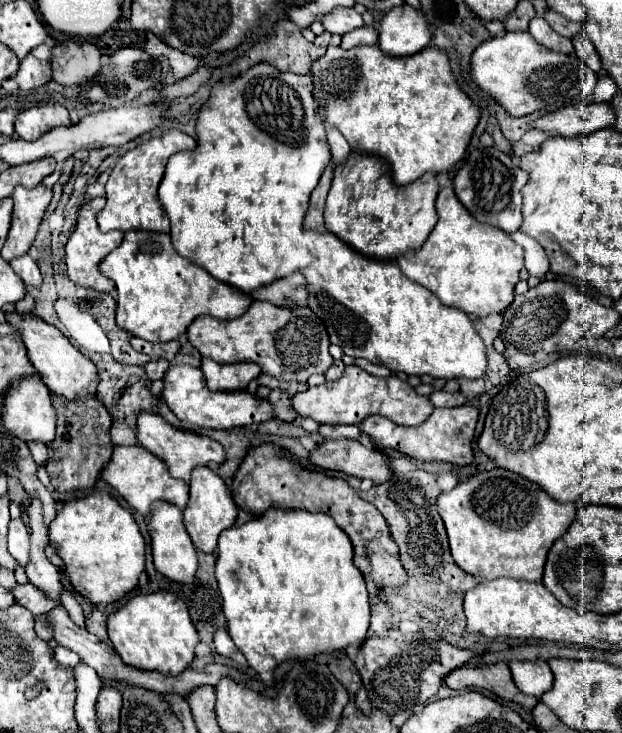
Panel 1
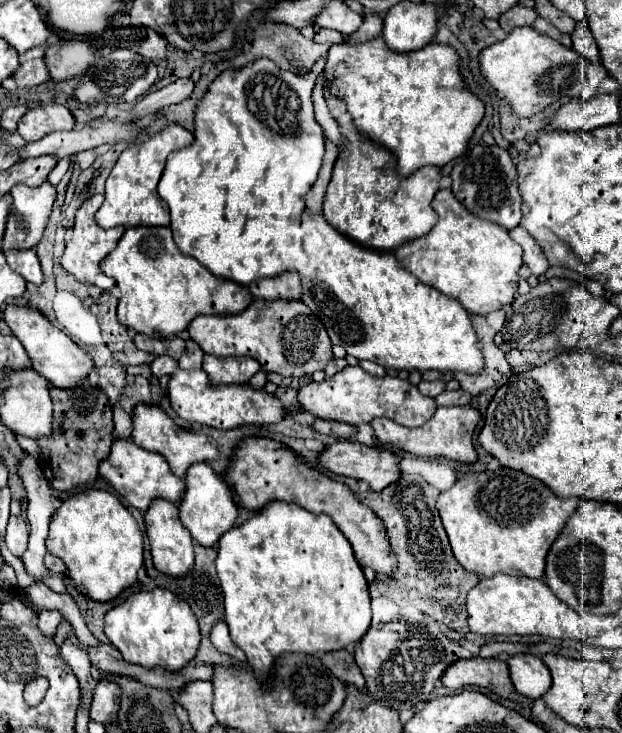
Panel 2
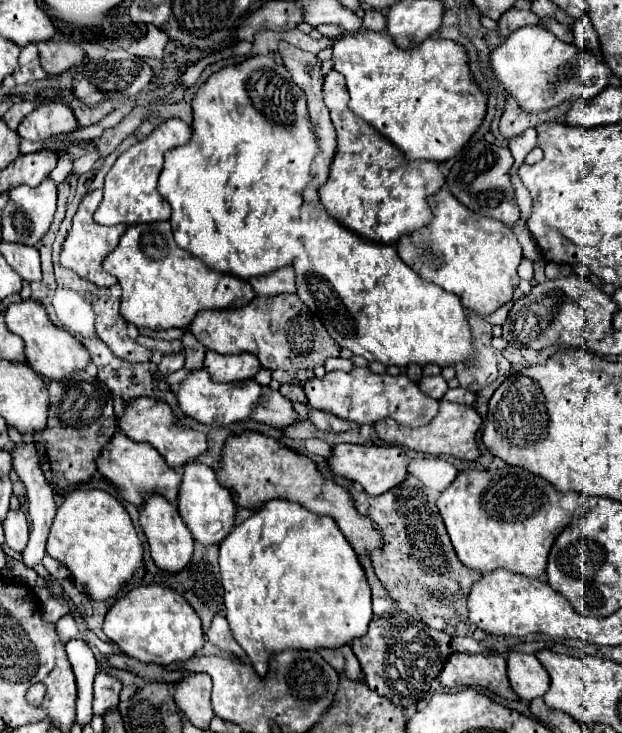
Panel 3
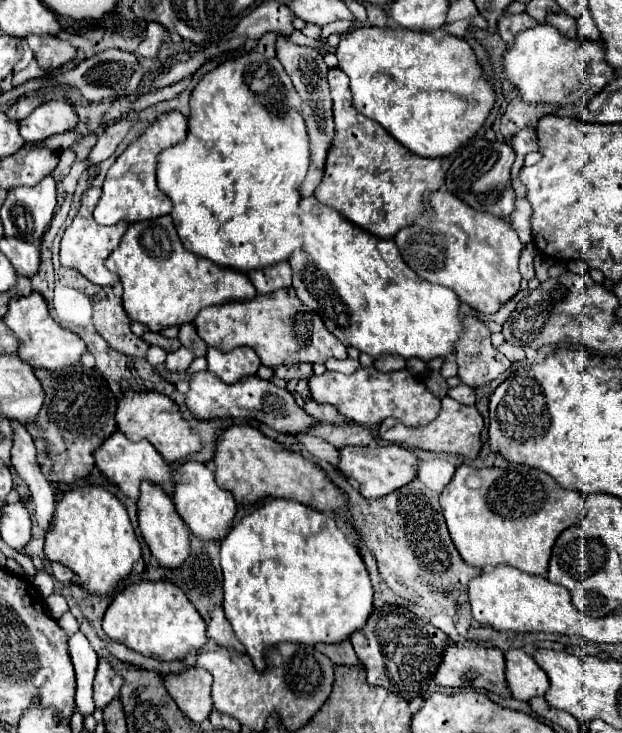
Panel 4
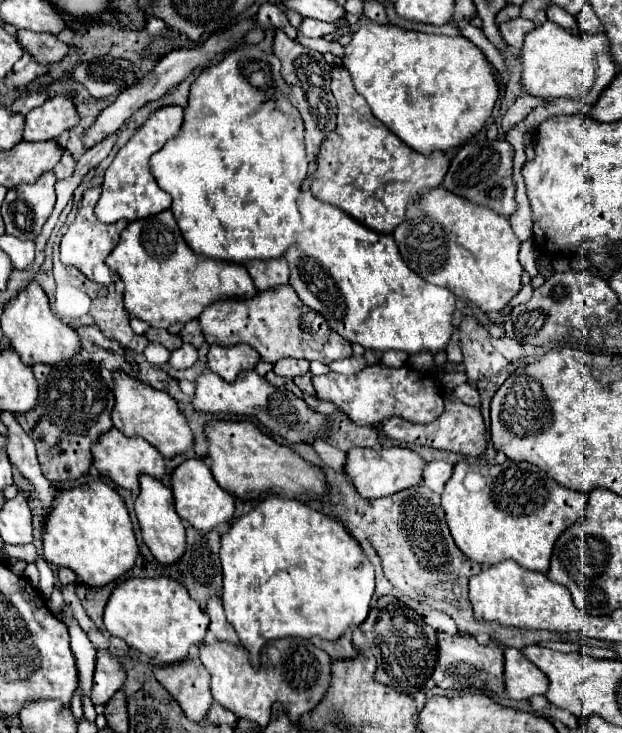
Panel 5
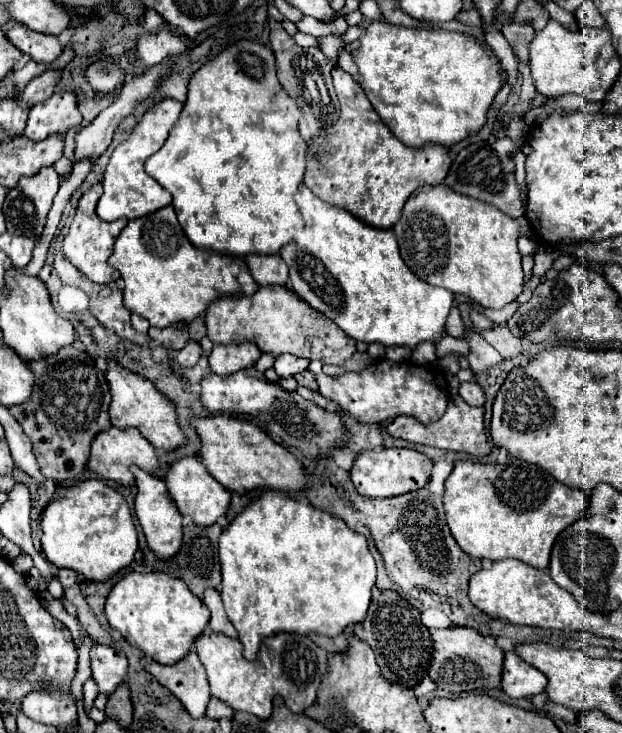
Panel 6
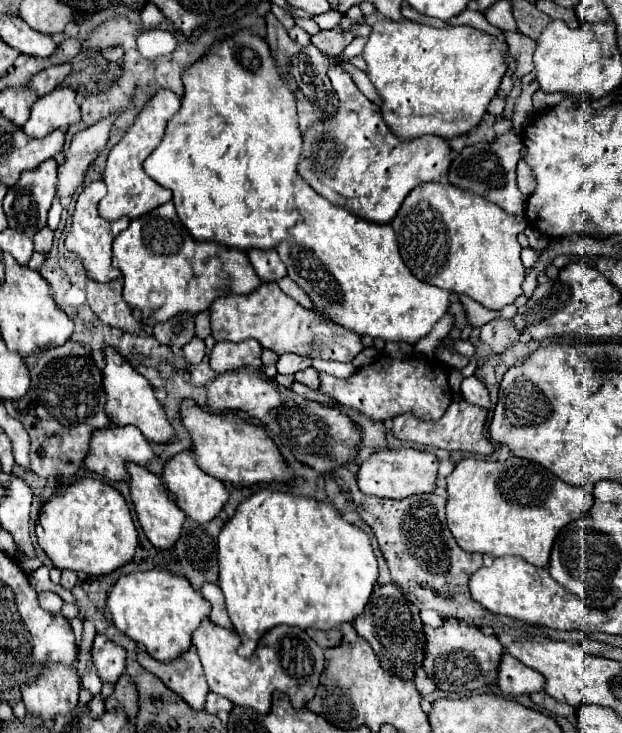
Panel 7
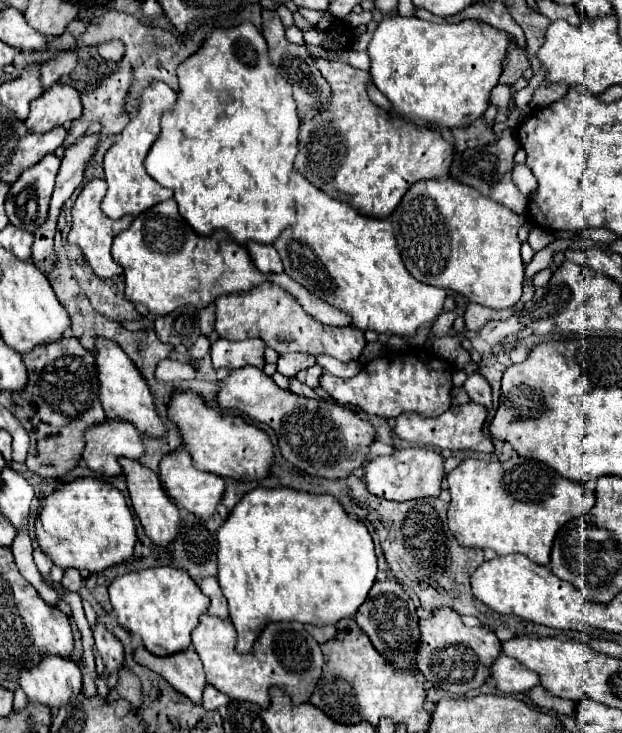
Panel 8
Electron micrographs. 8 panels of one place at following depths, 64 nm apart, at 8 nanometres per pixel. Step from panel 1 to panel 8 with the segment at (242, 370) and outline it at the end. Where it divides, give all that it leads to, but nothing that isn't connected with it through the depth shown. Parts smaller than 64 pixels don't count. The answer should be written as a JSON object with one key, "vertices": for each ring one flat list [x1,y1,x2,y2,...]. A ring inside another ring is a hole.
{"vertices":[[258,338,254,340,242,340,242,342,230,342,230,340,216,340,212,344,212,364,214,368,244,368,244,366,256,366,264,368,264,348,266,344]]}

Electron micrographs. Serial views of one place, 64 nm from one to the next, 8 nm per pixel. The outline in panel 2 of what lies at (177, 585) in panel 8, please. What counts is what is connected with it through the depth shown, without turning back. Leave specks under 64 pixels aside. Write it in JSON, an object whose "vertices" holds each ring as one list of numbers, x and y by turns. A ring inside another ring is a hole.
{"vertices":[[164,588,134,592,122,604,114,606,106,614,104,634,122,652,124,660,142,664,146,668,162,666,170,672,184,668,196,656,200,646,200,628,196,624,196,616,192,616,192,610,184,600]]}

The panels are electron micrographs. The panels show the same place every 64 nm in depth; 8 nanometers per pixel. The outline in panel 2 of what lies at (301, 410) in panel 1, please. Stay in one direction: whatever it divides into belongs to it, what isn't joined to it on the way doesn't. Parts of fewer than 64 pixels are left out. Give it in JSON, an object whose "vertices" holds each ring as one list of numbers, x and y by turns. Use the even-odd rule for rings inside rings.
{"vertices":[[346,366,344,370,336,372,334,376,326,378,324,382,310,382,298,392,300,406,312,412,318,418,338,420,346,424,362,424,374,418,390,418,402,426,422,426,428,422,436,412,436,402,430,396,422,396,414,384,402,378,382,376,376,378,364,372,360,366]]}

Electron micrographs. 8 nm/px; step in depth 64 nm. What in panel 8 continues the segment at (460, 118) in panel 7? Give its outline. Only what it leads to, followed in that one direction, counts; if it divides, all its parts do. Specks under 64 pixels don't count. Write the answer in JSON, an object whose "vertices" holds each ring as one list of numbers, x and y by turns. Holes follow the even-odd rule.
{"vertices":[[394,14,380,20,374,38,368,46,368,54,372,60,370,72,376,88,392,102,394,116,396,112,408,112,412,116,424,118,434,124,460,128,472,124,476,118,480,118,486,112,490,90,498,84,510,42,512,36,508,32,502,32,478,20,464,20,458,24,450,24,450,22,434,24,420,20,416,16,406,18]]}

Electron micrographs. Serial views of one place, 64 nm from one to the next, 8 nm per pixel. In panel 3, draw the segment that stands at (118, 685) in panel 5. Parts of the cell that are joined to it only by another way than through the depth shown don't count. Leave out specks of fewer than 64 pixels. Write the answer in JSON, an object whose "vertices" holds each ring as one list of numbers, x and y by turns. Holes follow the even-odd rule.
{"vertices":[[100,670,94,680,94,714,102,716,110,708,118,706,118,696,121,690,122,684,118,678]]}

